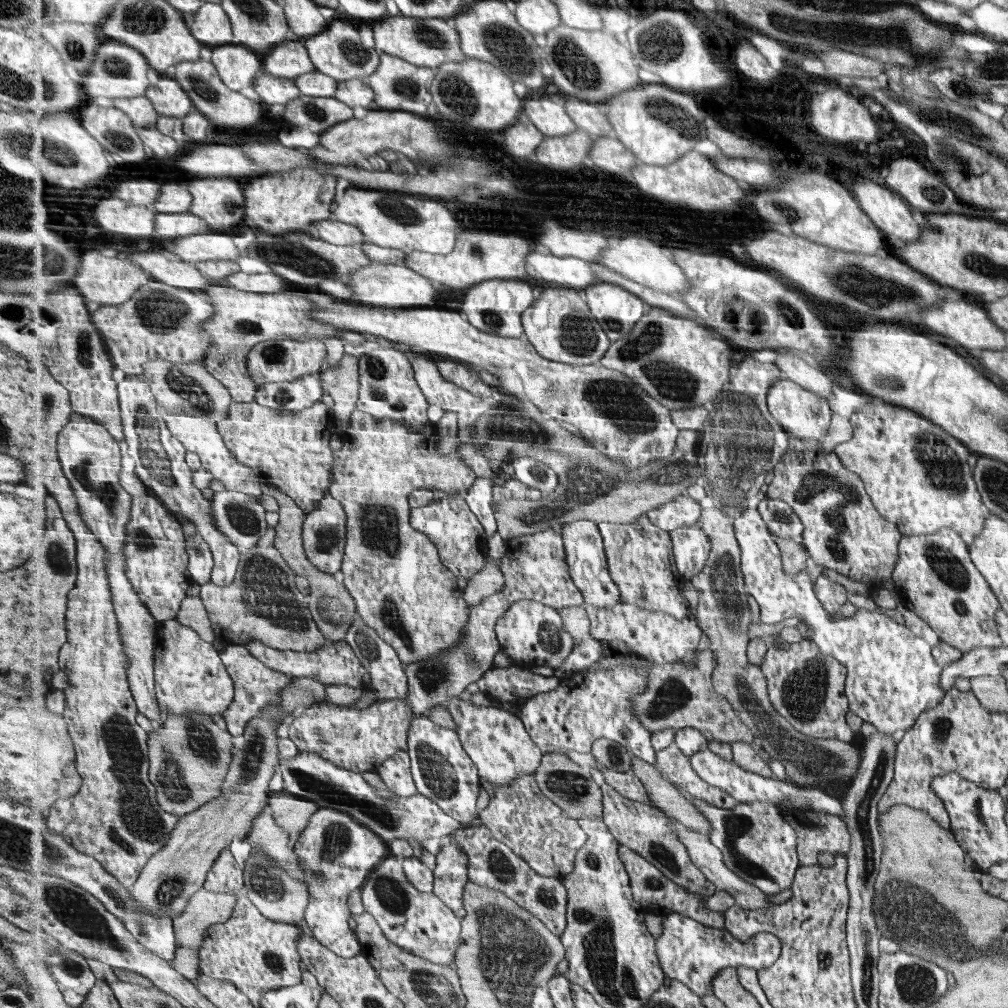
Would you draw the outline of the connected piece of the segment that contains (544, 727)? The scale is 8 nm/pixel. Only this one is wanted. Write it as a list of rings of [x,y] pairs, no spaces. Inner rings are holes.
[[[616,661],[613,667],[605,667],[601,662],[595,662],[585,672],[561,680],[557,690],[529,698],[517,714],[545,754],[565,750],[591,753],[597,741],[607,738],[623,744],[632,756],[655,766],[657,750],[652,742],[653,732],[645,728],[633,710],[633,697],[645,693],[645,689],[649,689],[649,666],[635,666],[633,662],[618,664]]]

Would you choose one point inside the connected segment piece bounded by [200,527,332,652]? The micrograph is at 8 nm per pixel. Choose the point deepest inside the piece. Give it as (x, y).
(263, 603)

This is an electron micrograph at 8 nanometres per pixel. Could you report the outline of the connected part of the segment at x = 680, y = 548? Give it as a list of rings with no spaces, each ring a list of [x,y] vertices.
[[[699,526],[685,527],[669,533],[678,569],[687,580],[703,572],[712,553],[711,540]]]

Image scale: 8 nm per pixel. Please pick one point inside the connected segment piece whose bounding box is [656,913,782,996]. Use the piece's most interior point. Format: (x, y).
(690, 952)

